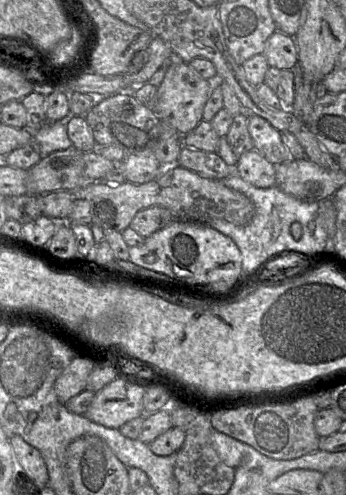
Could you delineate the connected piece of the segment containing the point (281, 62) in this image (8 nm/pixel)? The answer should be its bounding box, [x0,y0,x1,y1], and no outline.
[263,30,298,70]

